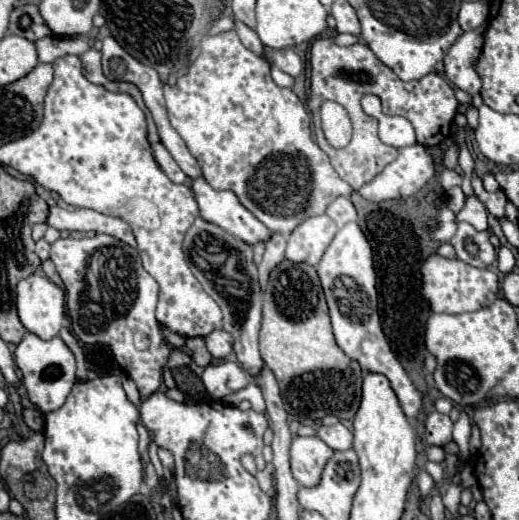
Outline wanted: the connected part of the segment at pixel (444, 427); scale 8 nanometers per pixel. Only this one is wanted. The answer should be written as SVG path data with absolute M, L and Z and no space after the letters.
M432 412L426 420L426 442L430 446L444 446L452 440L452 420L446 414Z

